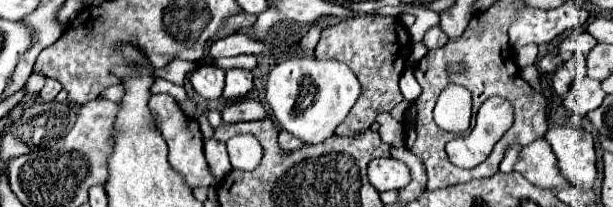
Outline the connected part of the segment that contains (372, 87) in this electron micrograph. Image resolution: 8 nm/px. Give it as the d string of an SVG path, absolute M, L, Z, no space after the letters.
M356 16L322 32L322 38L314 50L316 58L320 60L334 58L348 64L362 84L360 100L354 104L346 120L336 128L338 136L358 136L360 132L372 126L378 114L390 112L398 102L402 102L398 78L404 70L404 58L408 52L410 52L410 34L406 26L402 26L400 18Z

